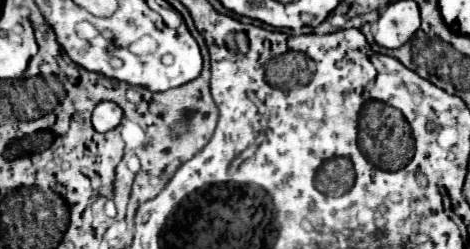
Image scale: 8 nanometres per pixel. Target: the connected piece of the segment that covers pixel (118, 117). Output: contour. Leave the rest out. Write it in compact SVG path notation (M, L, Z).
M111 101L99 103L93 111L93 127L99 133L115 129L117 125L121 125L121 121L123 121L123 111L119 105L115 105Z

